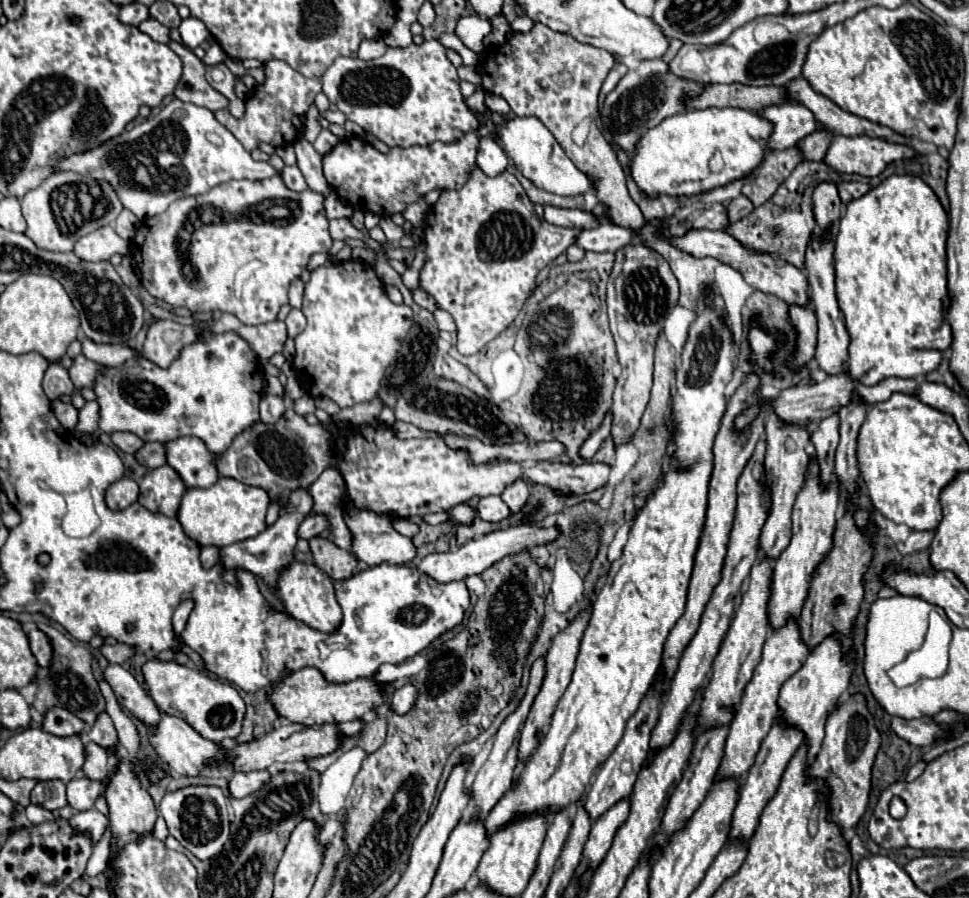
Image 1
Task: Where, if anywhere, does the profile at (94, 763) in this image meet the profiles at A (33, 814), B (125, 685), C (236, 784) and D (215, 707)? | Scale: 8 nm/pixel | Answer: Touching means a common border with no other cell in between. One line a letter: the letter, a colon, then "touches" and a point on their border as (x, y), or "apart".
A: apart
B: apart
C: apart
D: apart

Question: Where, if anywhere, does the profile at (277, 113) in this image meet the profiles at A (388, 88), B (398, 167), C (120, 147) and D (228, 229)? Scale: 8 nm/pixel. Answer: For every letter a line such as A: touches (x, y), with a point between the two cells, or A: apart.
A: touches (320, 84)
B: apart
C: touches (231, 133)
D: apart

